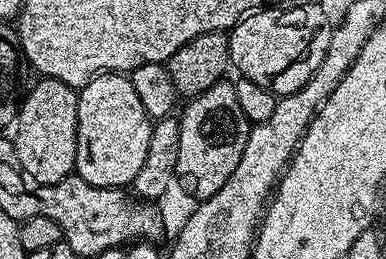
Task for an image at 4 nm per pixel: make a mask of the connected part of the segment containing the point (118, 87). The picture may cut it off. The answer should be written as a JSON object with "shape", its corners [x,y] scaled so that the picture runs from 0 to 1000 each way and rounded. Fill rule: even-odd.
{"shape":[[[272,282],[202,351],[202,575],[194,672],[233,714],[329,726],[358,683],[378,575],[389,575],[396,463],[383,456],[339,301],[321,282]]]}

